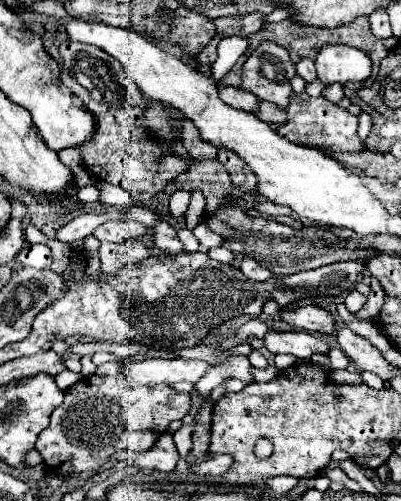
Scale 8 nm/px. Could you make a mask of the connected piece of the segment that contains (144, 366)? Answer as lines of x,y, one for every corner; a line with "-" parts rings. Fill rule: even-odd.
146,358
146,360
124,360
120,374
130,378
136,384
174,384
174,382
192,382
196,384
210,364
204,360
184,360
184,358

